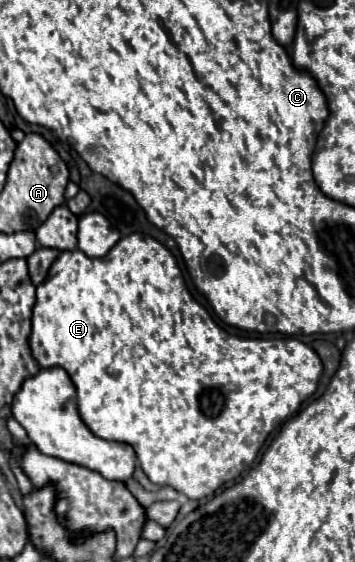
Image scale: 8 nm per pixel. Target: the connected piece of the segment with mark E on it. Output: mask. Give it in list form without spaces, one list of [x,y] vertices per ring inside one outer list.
[[[141,234],[121,238],[103,258],[91,260],[81,250],[61,252],[61,256],[49,268],[47,278],[37,286],[37,302],[33,306],[33,328],[29,344],[41,368],[61,366],[67,370],[77,388],[79,414],[95,436],[133,446],[139,466],[153,484],[171,486],[191,500],[213,496],[215,490],[219,490],[225,482],[235,480],[243,470],[247,470],[247,464],[253,464],[267,436],[287,418],[291,418],[301,408],[301,404],[315,392],[323,370],[319,356],[297,338],[239,338],[225,332],[219,324],[213,322],[213,318],[209,318],[209,312],[189,294],[173,254],[157,240]]]

